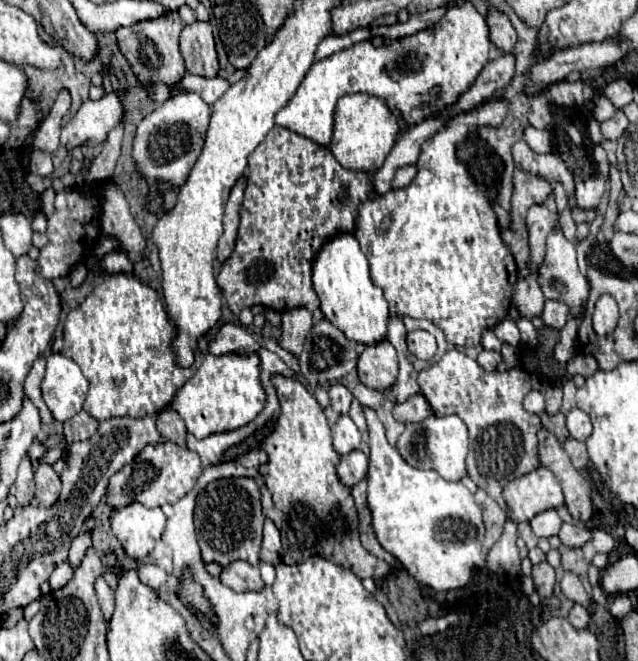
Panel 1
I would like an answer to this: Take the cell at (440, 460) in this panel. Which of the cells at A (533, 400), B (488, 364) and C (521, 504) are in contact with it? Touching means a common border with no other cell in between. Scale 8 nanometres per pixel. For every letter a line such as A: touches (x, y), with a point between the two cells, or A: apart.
A: apart
B: apart
C: apart

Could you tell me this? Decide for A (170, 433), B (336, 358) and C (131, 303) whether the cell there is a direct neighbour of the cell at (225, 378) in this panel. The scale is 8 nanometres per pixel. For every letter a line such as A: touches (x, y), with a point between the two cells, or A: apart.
A: touches (181, 418)
B: apart
C: touches (186, 381)

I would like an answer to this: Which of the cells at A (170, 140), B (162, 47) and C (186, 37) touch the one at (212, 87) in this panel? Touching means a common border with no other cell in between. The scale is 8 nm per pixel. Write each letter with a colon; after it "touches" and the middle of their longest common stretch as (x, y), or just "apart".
A: touches (196, 94)
B: touches (178, 80)
C: touches (202, 75)

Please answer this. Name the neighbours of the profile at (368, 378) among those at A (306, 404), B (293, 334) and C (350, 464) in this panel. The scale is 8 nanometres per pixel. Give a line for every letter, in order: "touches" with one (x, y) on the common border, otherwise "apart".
A: apart
B: apart
C: apart

